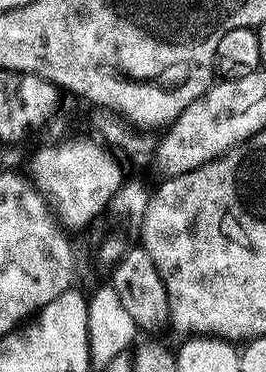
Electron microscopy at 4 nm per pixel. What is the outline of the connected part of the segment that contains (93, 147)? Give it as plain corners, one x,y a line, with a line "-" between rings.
77,136
74,140
58,139
41,148
29,164
28,179
41,191
62,228
85,228
109,203
114,203
123,183
121,164
108,152
110,149
96,139

